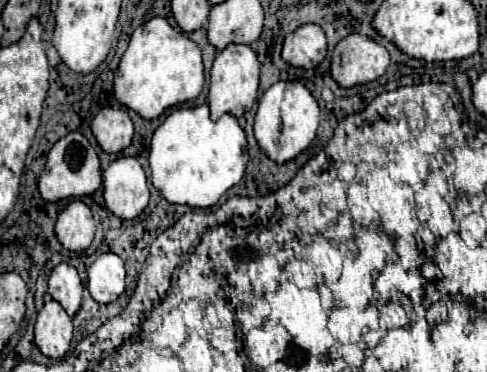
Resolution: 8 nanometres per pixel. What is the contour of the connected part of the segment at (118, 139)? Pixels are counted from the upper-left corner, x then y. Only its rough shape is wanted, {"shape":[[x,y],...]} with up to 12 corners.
{"shape":[[113,107],[95,115],[91,131],[105,153],[131,145],[133,123]]}

